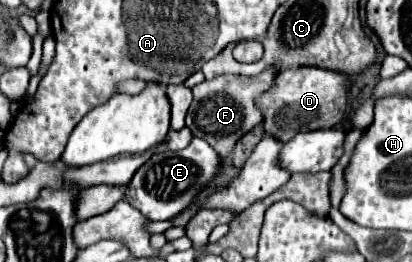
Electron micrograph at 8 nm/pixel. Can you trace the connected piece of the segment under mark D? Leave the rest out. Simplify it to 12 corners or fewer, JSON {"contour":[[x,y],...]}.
{"contour":[[280,71],[256,99],[264,133],[334,127],[346,111],[346,75]]}

